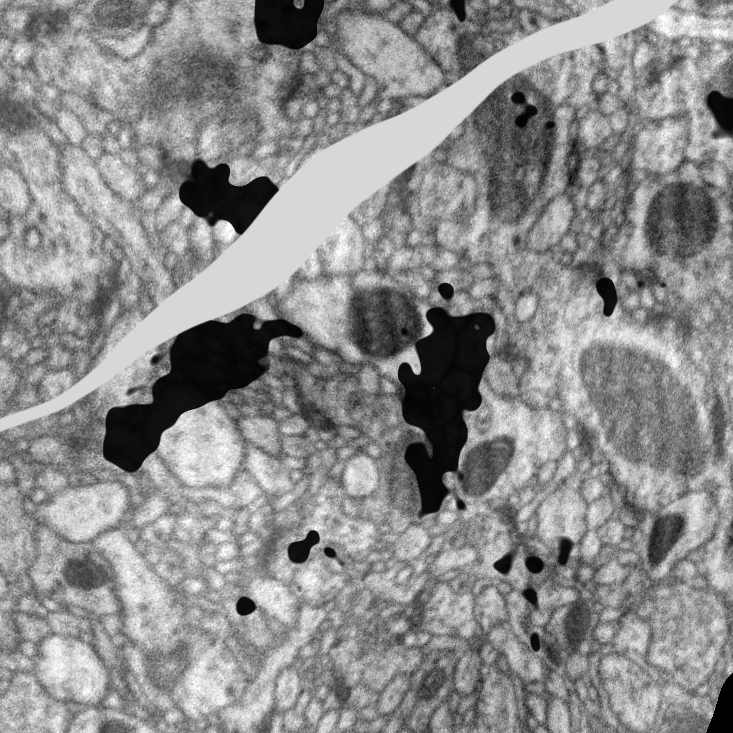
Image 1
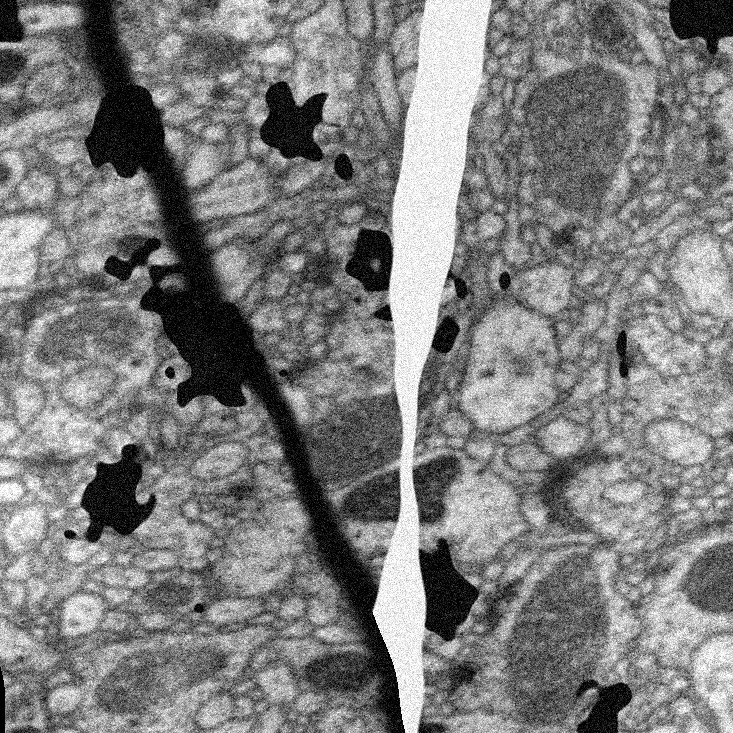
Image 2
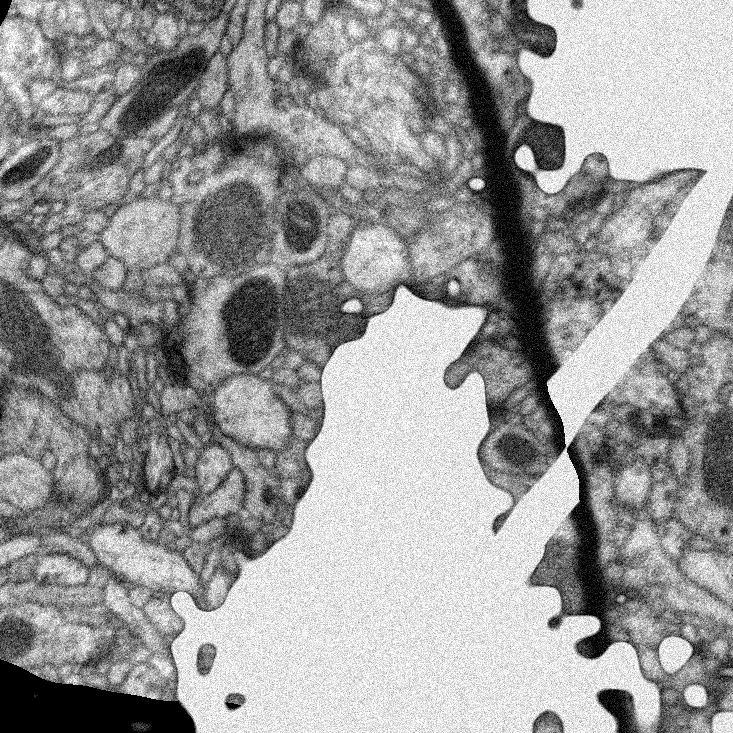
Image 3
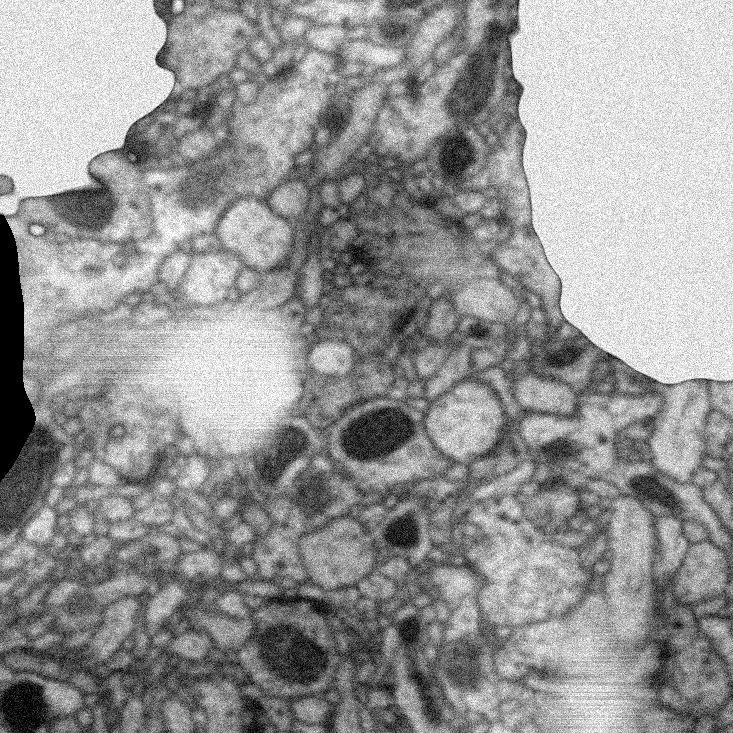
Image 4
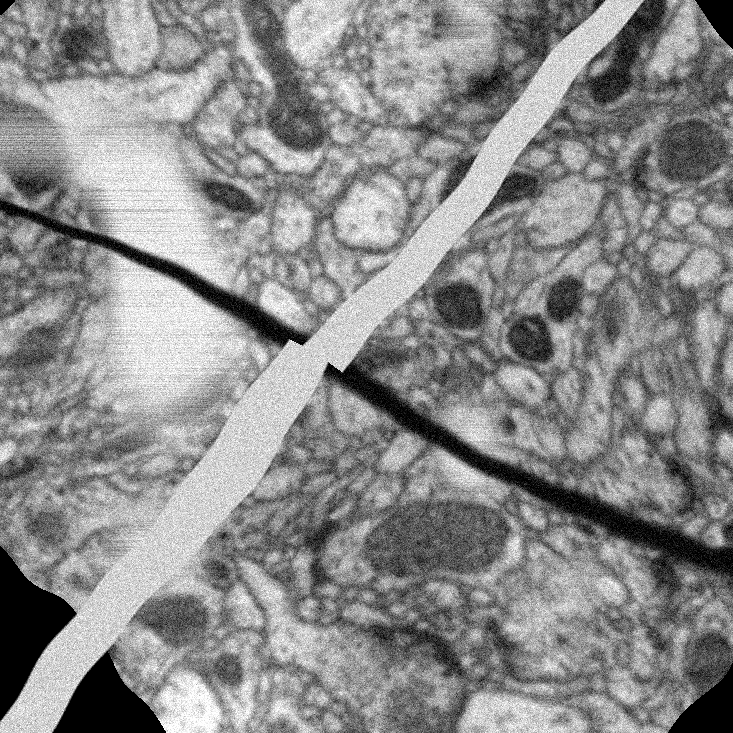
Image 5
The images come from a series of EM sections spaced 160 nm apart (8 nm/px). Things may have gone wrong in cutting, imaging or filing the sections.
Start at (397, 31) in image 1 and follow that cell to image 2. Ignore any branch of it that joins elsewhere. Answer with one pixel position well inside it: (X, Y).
(699, 268)

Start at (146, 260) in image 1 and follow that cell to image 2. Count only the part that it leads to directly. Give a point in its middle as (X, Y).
(408, 43)

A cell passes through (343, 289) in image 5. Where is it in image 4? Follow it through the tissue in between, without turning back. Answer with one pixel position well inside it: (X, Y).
(502, 386)

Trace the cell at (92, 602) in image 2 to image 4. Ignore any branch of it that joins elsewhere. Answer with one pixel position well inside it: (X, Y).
(42, 527)

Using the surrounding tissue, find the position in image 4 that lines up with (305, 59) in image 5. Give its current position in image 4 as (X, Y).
(626, 509)

